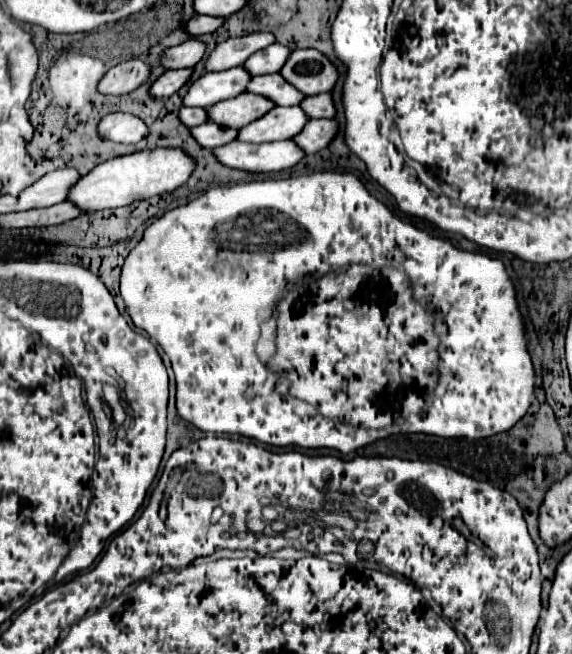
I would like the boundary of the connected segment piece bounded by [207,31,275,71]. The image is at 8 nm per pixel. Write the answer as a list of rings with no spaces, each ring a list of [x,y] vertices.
[[[249,33],[243,37],[227,39],[215,47],[207,59],[207,71],[225,71],[243,65],[255,51],[261,51],[275,43],[273,33]]]

